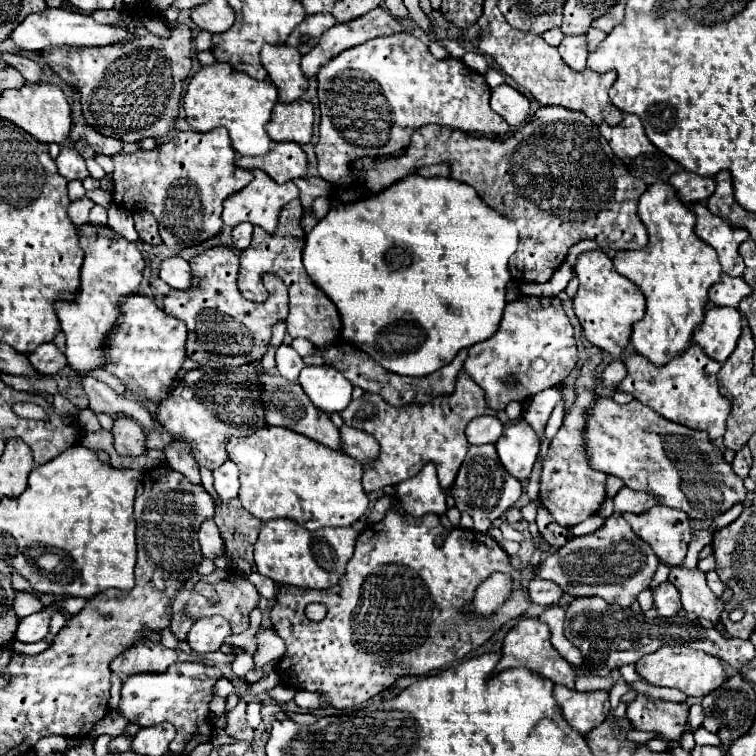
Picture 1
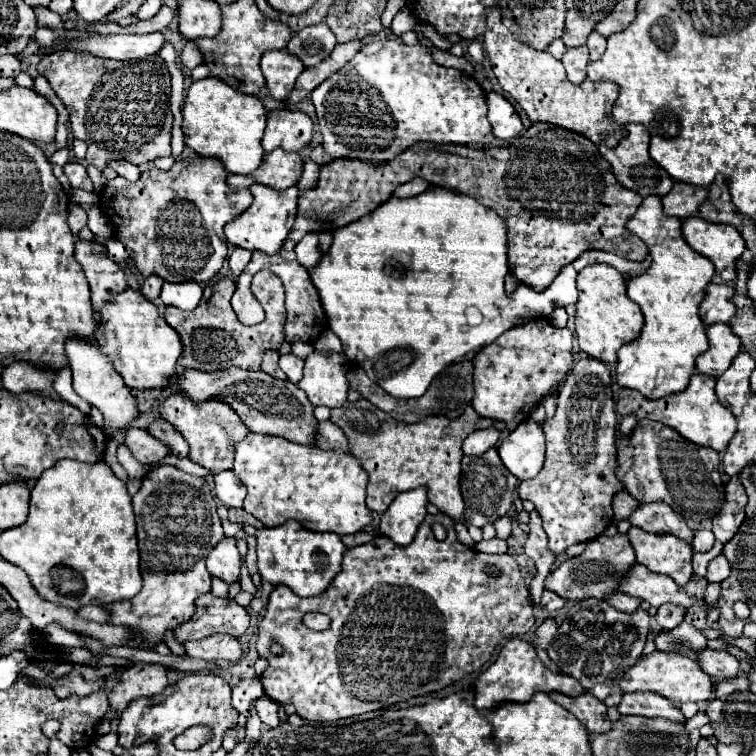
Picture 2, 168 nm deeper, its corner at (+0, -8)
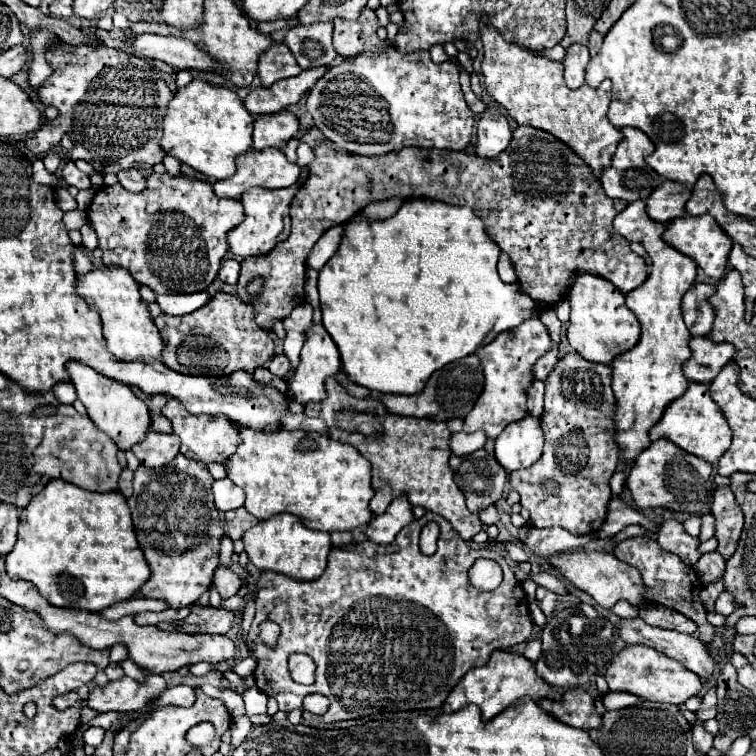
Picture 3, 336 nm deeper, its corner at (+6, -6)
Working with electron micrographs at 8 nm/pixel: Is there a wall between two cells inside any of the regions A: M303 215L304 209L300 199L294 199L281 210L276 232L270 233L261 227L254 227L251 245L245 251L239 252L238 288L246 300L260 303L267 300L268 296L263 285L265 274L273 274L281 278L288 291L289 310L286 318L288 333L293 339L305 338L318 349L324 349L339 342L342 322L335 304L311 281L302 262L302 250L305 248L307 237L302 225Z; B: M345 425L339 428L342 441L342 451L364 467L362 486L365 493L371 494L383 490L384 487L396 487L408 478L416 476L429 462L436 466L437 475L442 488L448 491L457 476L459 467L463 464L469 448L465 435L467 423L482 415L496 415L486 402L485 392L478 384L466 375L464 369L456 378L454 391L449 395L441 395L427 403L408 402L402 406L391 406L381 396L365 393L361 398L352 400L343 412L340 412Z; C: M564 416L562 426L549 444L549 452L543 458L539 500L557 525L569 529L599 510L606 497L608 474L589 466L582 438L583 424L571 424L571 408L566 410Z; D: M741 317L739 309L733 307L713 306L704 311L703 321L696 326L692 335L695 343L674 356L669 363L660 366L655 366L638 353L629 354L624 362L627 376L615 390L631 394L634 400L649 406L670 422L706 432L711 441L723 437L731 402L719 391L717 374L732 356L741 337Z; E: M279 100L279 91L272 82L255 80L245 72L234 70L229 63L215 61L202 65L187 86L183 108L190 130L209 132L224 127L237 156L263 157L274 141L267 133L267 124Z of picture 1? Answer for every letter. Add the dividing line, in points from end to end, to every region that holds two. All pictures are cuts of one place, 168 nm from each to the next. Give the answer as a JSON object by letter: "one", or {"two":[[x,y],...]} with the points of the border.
{"A":"one","B":{"two":[[345,425],[368,432],[379,445],[379,451],[373,463],[365,468]]},"C":"one","D":{"two":[[695,343],[708,355],[721,365]]},"E":"one"}

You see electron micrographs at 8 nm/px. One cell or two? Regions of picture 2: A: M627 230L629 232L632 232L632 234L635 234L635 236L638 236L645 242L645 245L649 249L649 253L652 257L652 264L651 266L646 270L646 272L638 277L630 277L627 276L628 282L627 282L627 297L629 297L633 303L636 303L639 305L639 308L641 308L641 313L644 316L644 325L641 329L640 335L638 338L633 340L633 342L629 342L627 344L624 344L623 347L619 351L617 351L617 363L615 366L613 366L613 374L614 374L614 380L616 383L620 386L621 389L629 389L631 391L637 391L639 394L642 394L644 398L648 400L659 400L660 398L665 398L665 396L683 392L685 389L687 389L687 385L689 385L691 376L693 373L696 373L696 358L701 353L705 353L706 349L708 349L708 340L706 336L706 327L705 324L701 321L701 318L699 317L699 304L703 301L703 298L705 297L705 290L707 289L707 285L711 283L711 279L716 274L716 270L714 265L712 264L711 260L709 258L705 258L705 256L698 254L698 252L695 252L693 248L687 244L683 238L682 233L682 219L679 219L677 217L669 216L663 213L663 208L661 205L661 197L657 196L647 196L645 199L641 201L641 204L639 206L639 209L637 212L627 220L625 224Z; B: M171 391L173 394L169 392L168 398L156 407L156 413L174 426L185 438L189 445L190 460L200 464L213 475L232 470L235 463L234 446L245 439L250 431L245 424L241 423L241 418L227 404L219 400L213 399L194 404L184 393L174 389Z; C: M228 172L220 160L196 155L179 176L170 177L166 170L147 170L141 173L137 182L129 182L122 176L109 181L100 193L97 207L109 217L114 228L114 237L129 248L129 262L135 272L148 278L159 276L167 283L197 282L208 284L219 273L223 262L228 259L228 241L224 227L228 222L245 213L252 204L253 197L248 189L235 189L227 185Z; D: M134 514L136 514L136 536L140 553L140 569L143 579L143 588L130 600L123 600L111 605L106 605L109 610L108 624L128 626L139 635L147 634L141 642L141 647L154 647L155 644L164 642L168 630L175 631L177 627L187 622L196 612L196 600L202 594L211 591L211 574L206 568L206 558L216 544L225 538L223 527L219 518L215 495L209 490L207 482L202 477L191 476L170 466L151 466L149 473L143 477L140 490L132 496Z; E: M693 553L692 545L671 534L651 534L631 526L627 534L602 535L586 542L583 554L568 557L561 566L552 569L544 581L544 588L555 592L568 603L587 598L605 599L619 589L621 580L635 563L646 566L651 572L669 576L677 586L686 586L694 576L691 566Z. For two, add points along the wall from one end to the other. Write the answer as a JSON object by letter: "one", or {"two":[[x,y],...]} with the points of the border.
{"A":"one","B":"one","C":"one","D":"one","E":{"two":[[627,534],[626,536],[636,562]]}}

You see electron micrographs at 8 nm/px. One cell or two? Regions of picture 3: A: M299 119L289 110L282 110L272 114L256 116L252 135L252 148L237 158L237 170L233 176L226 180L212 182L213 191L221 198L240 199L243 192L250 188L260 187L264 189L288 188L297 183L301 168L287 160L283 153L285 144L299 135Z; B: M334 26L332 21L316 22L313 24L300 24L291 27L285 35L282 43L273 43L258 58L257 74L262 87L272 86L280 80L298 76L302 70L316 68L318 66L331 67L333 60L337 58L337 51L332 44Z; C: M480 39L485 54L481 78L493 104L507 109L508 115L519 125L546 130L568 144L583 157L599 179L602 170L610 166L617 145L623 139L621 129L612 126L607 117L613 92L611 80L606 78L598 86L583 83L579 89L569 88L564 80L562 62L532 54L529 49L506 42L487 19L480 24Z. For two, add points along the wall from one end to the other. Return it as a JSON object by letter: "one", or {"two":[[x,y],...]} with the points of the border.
{"A":{"two":[[252,146],[254,149],[277,147],[282,151]]},"B":{"two":[[281,43],[284,43],[289,48],[296,63],[302,69]]},"C":"one"}

